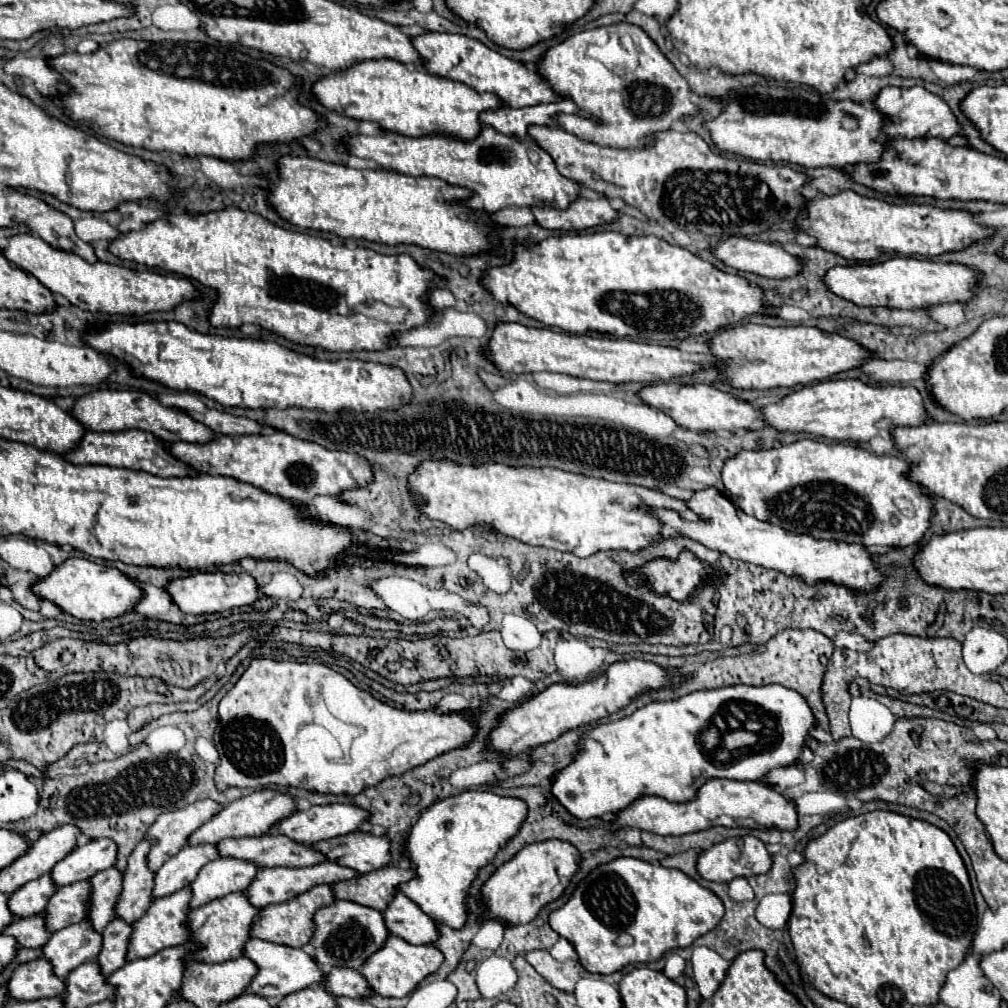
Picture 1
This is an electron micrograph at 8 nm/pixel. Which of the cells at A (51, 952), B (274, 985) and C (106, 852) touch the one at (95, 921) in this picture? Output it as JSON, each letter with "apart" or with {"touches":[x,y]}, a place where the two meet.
{"A":{"touches":[91,927]},"B":"apart","C":{"touches":[99,871]}}

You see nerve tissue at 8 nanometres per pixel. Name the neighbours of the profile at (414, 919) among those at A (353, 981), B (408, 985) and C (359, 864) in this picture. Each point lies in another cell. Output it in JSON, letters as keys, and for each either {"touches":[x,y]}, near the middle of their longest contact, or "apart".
{"A":"apart","B":{"touches":[407,942]},"C":"apart"}

